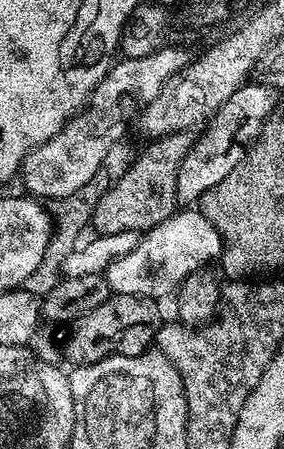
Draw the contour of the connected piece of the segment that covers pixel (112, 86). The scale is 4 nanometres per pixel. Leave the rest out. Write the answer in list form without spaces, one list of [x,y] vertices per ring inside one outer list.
[[[169,43],[162,44],[151,55],[143,55],[143,59],[121,57],[114,60],[109,74],[89,96],[89,104],[75,114],[55,136],[47,139],[47,143],[35,147],[25,156],[19,174],[19,181],[25,184],[24,192],[37,199],[50,197],[53,203],[80,193],[82,187],[102,172],[104,165],[101,164],[128,131],[129,120],[132,117],[134,120],[138,111],[152,103],[159,91],[163,91],[165,84],[190,60],[191,53]]]

